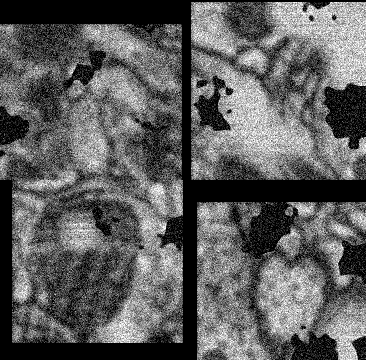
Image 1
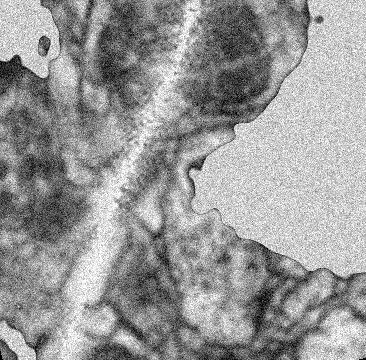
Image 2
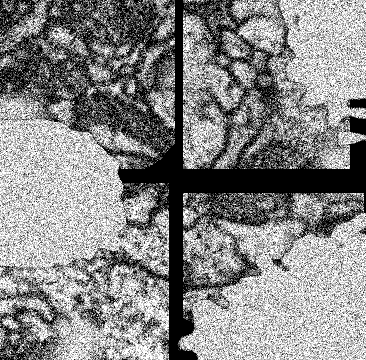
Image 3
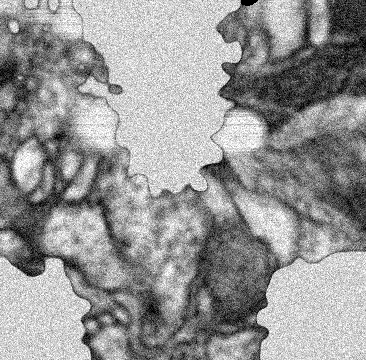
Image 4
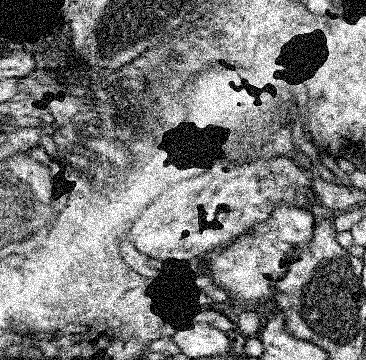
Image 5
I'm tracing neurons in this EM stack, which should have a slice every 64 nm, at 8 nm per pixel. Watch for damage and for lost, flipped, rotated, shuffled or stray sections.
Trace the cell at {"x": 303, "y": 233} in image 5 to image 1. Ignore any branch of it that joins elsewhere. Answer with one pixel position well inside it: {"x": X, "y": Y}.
{"x": 295, "y": 295}

